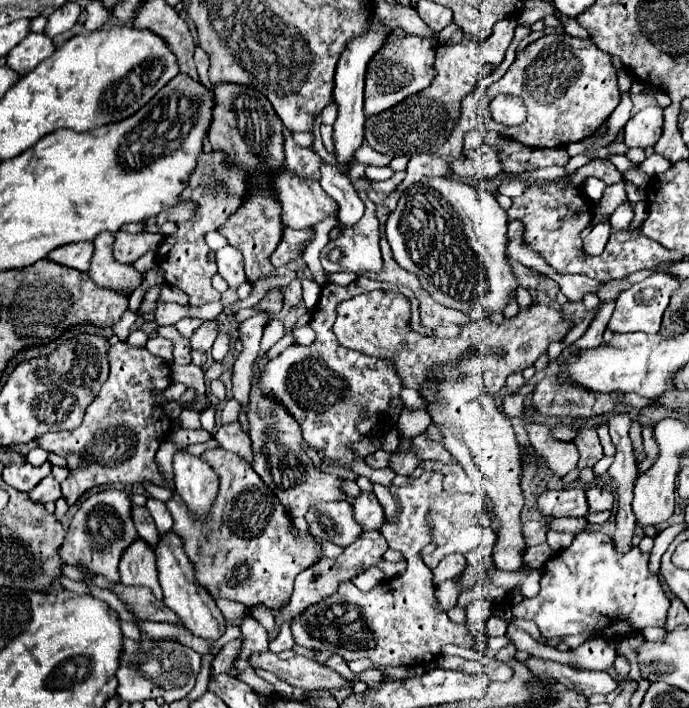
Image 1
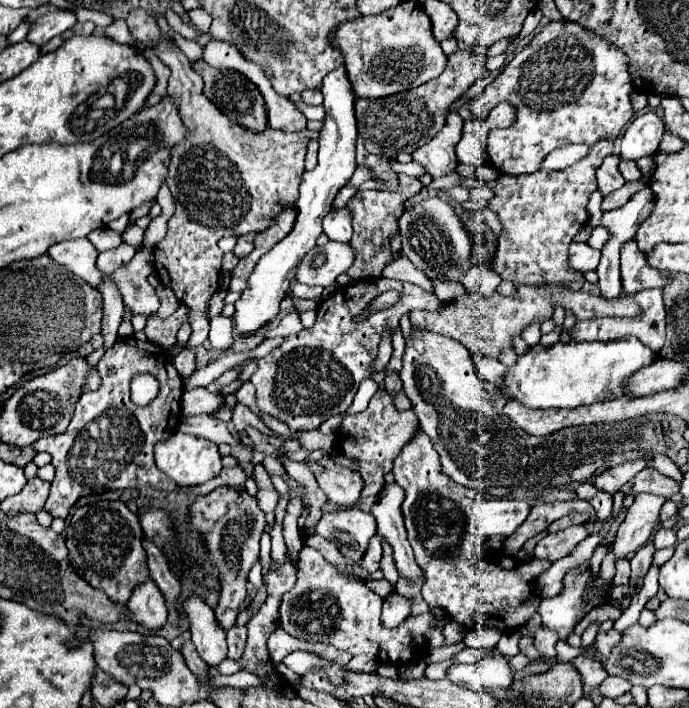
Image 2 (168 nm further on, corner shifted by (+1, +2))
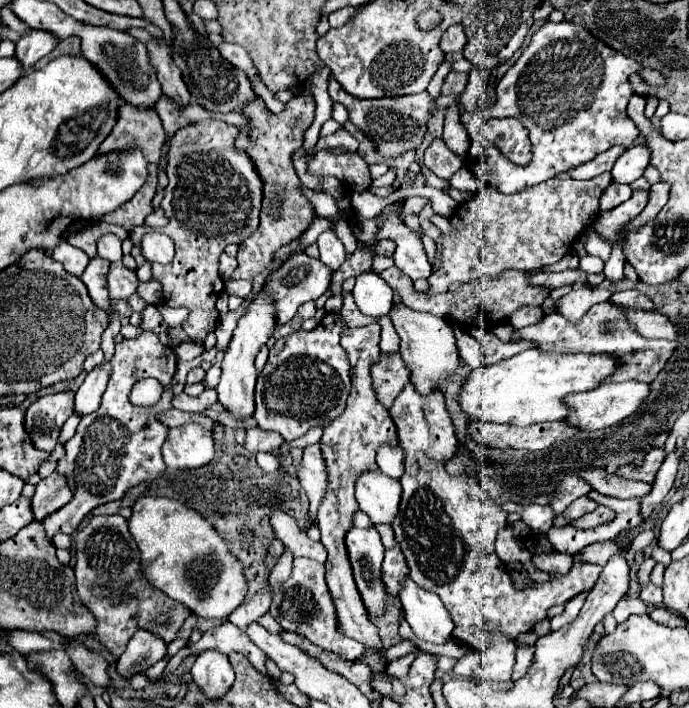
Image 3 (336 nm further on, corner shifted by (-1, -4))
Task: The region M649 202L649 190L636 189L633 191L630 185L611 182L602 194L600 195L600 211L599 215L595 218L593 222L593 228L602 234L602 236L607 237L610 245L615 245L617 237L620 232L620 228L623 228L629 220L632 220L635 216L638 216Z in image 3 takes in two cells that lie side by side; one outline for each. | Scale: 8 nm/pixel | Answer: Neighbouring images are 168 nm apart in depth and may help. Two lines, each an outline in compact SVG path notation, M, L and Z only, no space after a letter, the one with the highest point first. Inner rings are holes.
M611 182L600 195L600 211L612 210L612 208L623 204L630 199L632 191L633 189L628 184Z
M636 189L632 191L629 200L612 208L612 210L599 212L599 215L593 222L593 228L607 237L610 245L615 245L620 228L623 228L629 220L638 216L649 202L649 190Z

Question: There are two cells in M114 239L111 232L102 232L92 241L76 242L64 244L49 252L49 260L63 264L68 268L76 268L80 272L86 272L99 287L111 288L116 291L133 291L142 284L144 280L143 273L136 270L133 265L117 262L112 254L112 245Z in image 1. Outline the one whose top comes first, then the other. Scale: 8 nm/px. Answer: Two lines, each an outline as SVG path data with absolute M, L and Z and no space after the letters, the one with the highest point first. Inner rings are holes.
M102 232L93 240L94 252L86 272L99 287L116 291L133 291L142 284L143 273L133 265L117 262L112 254L114 242L111 232Z
M83 241L59 246L59 248L51 250L48 257L49 260L57 262L57 264L76 268L80 272L87 272L93 252L93 241Z

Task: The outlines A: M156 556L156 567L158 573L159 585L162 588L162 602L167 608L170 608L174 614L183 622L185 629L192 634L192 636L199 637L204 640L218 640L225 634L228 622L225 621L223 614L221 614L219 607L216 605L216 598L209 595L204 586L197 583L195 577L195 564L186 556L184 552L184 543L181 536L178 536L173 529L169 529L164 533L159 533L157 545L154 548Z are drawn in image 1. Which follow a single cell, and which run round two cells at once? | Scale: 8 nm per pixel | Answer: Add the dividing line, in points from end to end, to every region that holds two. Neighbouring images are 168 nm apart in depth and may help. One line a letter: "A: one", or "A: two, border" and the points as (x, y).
A: one

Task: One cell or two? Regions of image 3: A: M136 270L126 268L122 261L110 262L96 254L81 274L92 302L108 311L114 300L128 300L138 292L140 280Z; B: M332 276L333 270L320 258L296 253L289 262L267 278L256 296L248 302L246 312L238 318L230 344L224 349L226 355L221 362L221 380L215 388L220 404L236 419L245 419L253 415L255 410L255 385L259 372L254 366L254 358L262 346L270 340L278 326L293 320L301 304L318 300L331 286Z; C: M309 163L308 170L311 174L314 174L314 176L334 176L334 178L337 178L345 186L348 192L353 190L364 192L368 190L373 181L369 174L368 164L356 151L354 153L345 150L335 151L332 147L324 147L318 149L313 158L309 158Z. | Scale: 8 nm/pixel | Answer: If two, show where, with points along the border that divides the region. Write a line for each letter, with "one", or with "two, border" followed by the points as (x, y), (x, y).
A: two, border (111, 262), (106, 276), (108, 298), (111, 301)
B: two, border (267, 281), (265, 289), (275, 300), (275, 320), (278, 325)
C: one

